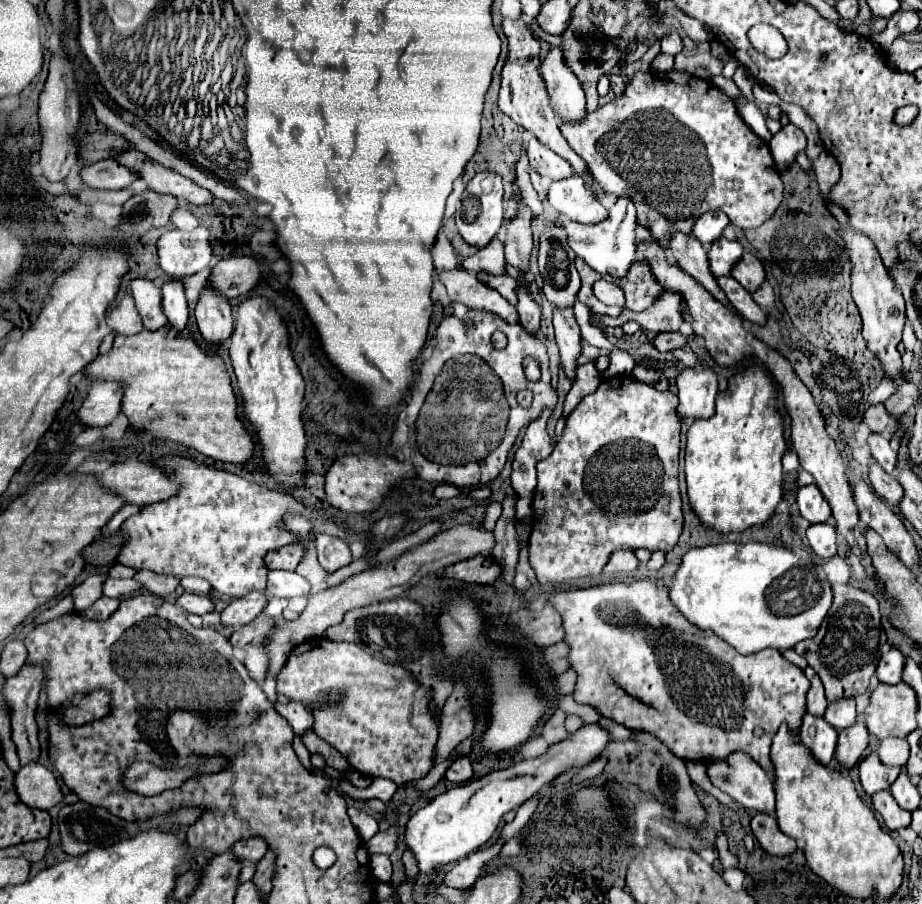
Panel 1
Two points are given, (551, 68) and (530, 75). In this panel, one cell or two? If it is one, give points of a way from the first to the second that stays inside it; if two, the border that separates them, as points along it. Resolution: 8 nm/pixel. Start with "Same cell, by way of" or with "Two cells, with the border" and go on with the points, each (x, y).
Two cells, with the border (542, 53), (540, 74), (544, 77), (544, 82), (546, 83), (549, 105), (552, 107), (553, 113), (556, 113), (560, 124)

